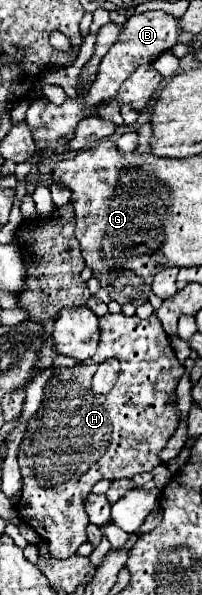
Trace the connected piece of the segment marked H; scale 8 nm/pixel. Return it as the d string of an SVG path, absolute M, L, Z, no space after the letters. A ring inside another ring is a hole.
M105 314L101 316L99 324L101 338L95 356L77 368L63 368L47 382L43 402L27 422L27 430L17 454L23 476L17 514L49 544L51 556L59 560L73 556L77 548L87 542L85 528L89 518L85 512L85 500L91 488L103 478L133 478L139 472L151 472L163 464L159 452L165 448L179 424L175 388L179 378L185 374L185 366L177 360L169 336L165 334L157 316L153 314L147 320L141 320L139 316ZM103 358L117 358L121 362L121 374L109 394L95 394L91 390L91 378Z

